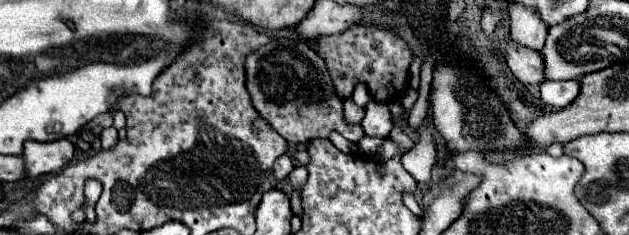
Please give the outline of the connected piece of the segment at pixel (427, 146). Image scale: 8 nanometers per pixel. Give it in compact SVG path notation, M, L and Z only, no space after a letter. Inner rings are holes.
M423 121L419 143L413 145L407 153L401 157L401 165L415 177L417 183L429 183L431 181L431 169L435 165L435 139L431 135L429 123Z

